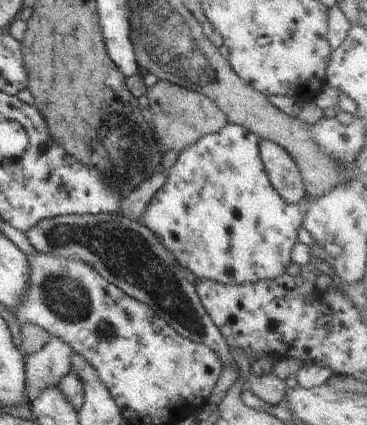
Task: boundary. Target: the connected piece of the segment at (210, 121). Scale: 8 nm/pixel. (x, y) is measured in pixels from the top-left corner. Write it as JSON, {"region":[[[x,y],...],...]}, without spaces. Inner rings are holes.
{"region":[[[158,81],[155,86],[147,88],[146,96],[150,101],[150,111],[154,114],[152,124],[156,129],[156,136],[158,136],[158,140],[160,140],[166,150],[173,150],[178,153],[183,152],[186,148],[199,142],[204,136],[215,134],[228,124],[226,114],[222,112],[214,101],[209,100],[206,96],[198,92],[176,86],[173,83]]]}

